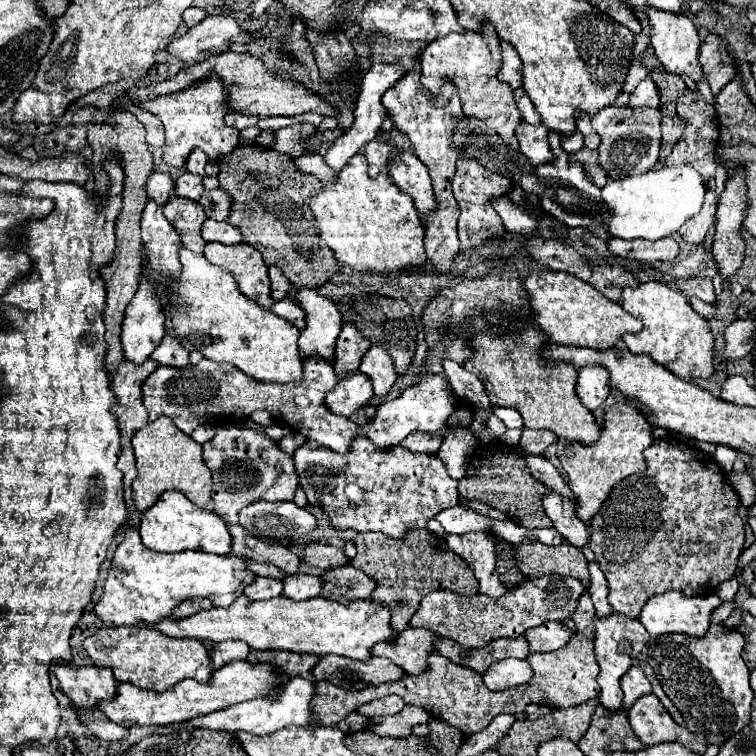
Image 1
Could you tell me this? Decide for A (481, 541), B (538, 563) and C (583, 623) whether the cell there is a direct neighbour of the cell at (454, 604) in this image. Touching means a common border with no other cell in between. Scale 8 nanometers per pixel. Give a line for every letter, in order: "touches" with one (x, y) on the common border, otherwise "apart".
A: touches (492, 597)
B: touches (560, 575)
C: touches (576, 605)

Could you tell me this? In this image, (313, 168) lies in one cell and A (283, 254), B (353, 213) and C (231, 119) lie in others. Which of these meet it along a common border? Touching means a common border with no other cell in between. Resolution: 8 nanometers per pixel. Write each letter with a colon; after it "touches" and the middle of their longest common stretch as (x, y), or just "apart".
A: touches (307, 173)
B: touches (333, 180)
C: apart

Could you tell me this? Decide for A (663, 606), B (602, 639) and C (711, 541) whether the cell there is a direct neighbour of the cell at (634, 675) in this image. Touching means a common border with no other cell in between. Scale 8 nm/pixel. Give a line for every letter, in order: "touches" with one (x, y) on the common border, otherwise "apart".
A: apart
B: touches (620, 687)
C: apart

